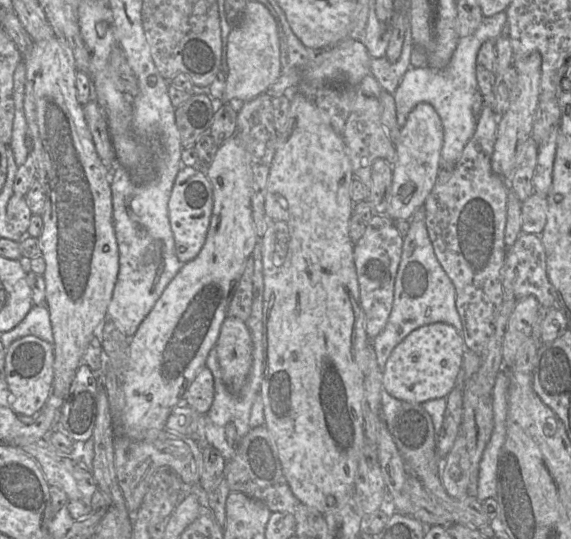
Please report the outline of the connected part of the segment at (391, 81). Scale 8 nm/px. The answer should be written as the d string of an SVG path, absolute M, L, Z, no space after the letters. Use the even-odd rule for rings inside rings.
M410 22L407 23L401 54L394 63L382 58L371 58L370 75L380 84L383 90L393 94L397 89L403 75L411 67L410 54L414 44L412 41Z

